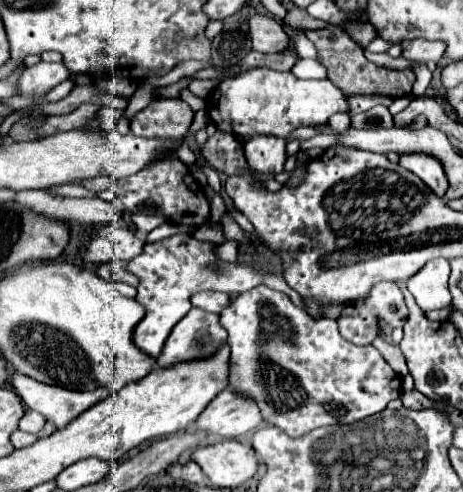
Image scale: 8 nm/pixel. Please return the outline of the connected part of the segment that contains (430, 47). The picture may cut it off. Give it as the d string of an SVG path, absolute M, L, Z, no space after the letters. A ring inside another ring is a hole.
M411 40L403 42L403 58L411 62L439 62L445 50L443 42L429 42L429 40Z

